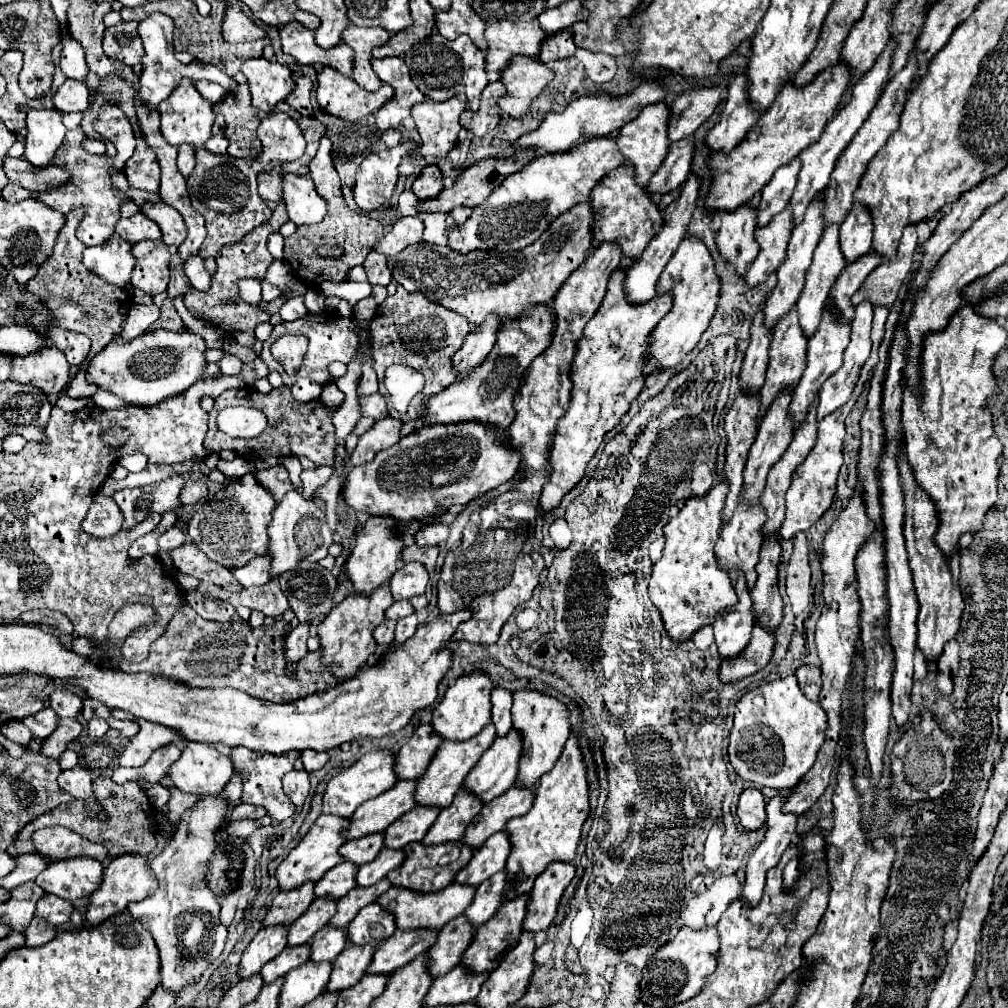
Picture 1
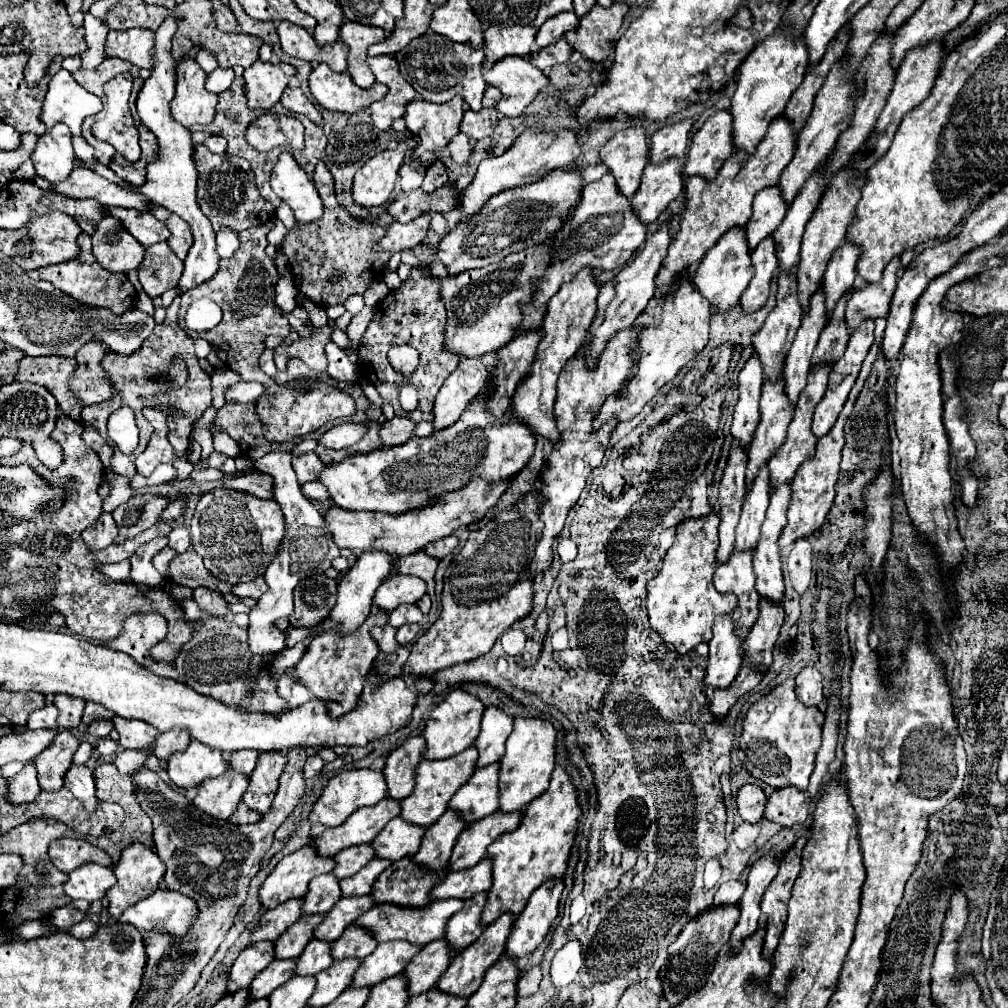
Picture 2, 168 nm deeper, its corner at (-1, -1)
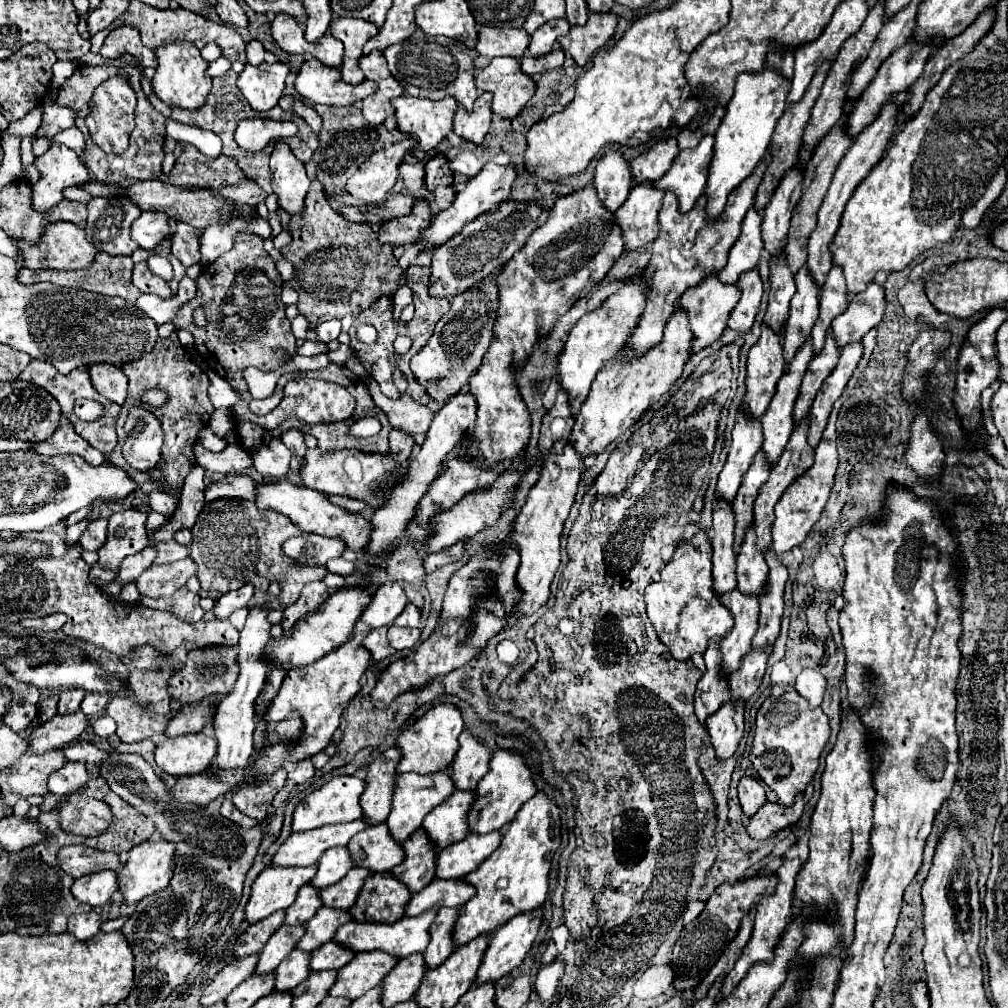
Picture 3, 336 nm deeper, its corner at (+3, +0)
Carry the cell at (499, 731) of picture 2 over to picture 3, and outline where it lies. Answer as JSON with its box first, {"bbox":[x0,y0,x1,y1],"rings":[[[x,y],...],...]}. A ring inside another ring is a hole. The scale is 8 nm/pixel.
{"bbox":[448,731,492,791],"rings":[[[462,731],[460,735],[460,749],[456,751],[456,757],[448,769],[450,779],[454,781],[456,791],[472,791],[476,789],[476,783],[488,773],[488,761],[492,757],[490,749],[474,739],[468,731]]]}

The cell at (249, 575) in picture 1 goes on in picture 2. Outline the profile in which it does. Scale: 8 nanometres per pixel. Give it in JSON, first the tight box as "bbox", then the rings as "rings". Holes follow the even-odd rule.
{"bbox":[232,576,266,598],"rings":[[[258,576],[256,580],[250,580],[250,582],[240,582],[240,584],[236,584],[234,586],[234,590],[232,590],[232,594],[236,594],[236,596],[250,596],[250,598],[260,598],[264,592],[266,592],[266,580],[264,580],[264,576]]]}

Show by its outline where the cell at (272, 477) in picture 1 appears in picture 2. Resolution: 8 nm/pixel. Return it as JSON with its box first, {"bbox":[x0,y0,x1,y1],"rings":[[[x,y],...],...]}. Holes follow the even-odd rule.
{"bbox":[224,472,274,498],"rings":[[[248,472],[248,474],[242,474],[242,476],[226,478],[224,486],[236,488],[236,490],[242,490],[242,492],[252,492],[252,496],[260,496],[260,498],[272,498],[274,496],[272,476],[260,474],[260,472]]]}

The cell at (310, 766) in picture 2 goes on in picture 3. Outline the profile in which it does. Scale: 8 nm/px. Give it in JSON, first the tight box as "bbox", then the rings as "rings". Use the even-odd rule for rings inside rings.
{"bbox":[288,759,314,785],"rings":[[[304,759],[300,763],[294,763],[292,767],[288,767],[288,779],[294,781],[296,785],[302,785],[306,781],[310,781],[314,777],[314,765],[310,759]]]}

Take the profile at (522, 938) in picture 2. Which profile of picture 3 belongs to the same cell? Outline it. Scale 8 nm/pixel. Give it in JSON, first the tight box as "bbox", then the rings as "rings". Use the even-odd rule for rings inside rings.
{"bbox":[474,907,542,983],"rings":[[[542,907],[540,911],[532,911],[532,915],[518,915],[512,919],[512,923],[508,923],[508,927],[500,927],[500,931],[496,931],[488,943],[474,983],[496,983],[514,971],[532,949],[540,923]]]}

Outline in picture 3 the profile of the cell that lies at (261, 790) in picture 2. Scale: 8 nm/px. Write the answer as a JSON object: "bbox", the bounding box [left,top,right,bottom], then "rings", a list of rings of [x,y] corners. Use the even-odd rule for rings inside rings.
{"bbox":[232,771,286,821],"rings":[[[280,771],[272,775],[268,783],[260,783],[260,787],[248,787],[248,791],[236,791],[232,795],[232,803],[244,815],[256,821],[264,821],[266,815],[270,813],[272,799],[284,787],[284,783],[286,783],[286,771]]]}

